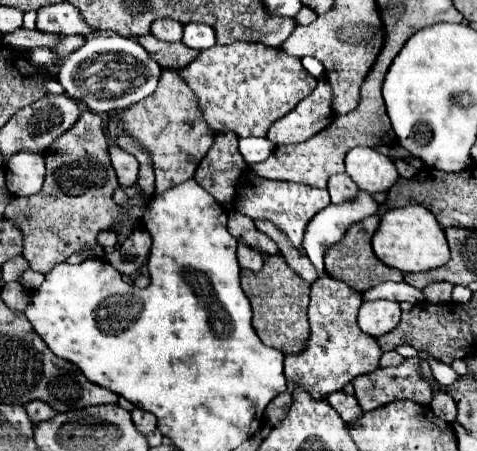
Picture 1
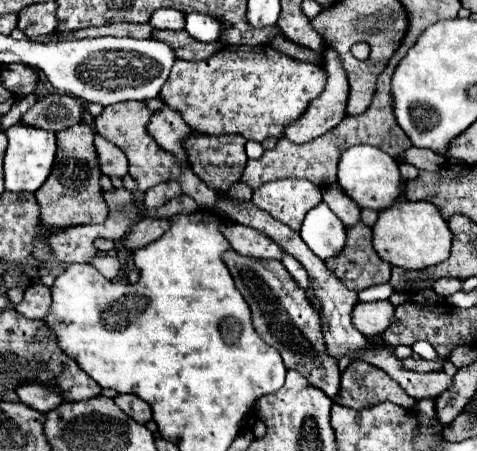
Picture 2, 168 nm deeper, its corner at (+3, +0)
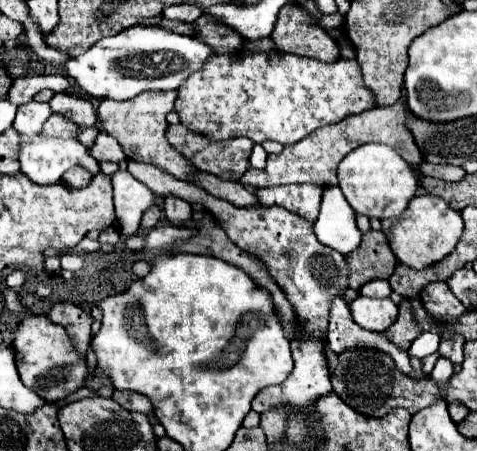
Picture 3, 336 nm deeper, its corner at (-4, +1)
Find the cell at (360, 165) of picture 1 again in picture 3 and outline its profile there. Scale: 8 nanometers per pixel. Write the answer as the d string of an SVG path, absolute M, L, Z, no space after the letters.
M367 143L353 149L337 169L339 189L343 191L347 203L355 209L355 213L365 217L393 217L407 209L411 197L417 191L417 177L407 161L387 145Z

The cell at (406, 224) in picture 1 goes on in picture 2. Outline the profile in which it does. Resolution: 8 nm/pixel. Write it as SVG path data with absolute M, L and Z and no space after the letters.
M400 200L390 208L382 210L378 222L372 228L374 248L382 260L392 266L400 266L406 270L422 270L428 266L436 266L444 262L450 254L452 232L448 222L440 216L438 208L432 202L410 202Z

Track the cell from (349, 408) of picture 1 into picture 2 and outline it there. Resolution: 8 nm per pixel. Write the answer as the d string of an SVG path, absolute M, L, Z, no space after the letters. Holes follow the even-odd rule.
M232 248L222 254L226 268L230 270L236 288L242 292L244 300L252 310L252 322L256 332L280 352L284 358L286 368L302 372L310 384L324 390L334 402L338 402L338 388L340 388L340 370L338 360L326 352L324 336L320 330L320 316L304 296L304 292L296 286L288 270L278 260L260 260L248 258ZM318 368L318 372L310 372Z

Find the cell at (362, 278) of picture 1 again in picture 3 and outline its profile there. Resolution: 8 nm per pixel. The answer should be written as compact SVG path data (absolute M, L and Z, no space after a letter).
M383 231L363 233L361 245L345 255L349 265L349 289L359 291L365 283L375 279L389 279L397 267L397 259L387 243Z

